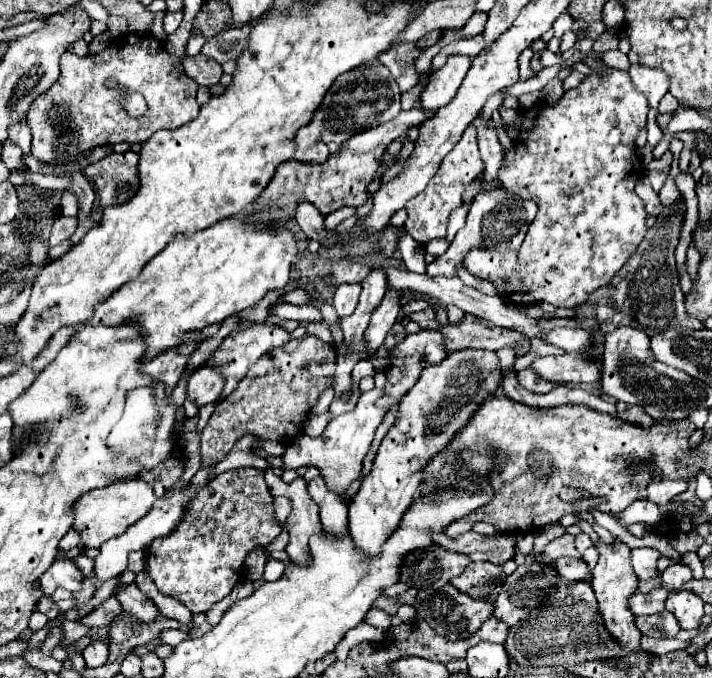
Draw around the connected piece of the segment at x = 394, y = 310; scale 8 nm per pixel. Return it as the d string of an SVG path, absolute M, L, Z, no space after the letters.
M388 289L382 303L374 309L370 325L366 329L366 339L364 339L368 357L372 357L378 351L378 347L384 343L386 333L398 321L398 313L400 313L400 303L398 301L400 301L400 293Z

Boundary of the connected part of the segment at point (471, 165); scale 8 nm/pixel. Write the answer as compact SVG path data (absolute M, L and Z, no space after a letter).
M470 123L464 131L464 135L460 137L458 145L454 145L454 149L450 151L450 155L446 155L446 159L442 159L440 169L436 171L436 175L430 179L430 183L426 185L426 189L412 197L406 203L406 211L408 211L408 219L404 223L404 229L410 231L410 235L420 243L428 243L432 239L438 237L446 237L446 225L448 225L448 215L450 211L454 211L456 207L462 205L462 191L476 179L480 177L484 171L484 163L480 159L478 153L478 133L474 131L474 123Z

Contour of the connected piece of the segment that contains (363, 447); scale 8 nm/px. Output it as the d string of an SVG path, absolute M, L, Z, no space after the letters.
M372 389L362 393L362 397L358 399L356 407L340 417L334 417L328 427L324 429L324 433L320 437L308 437L308 435L300 435L296 437L284 451L282 459L286 469L300 469L300 467L318 467L328 489L334 493L344 491L354 479L360 477L362 471L362 459L366 457L370 443L374 439L374 433L378 429L378 425L384 421L386 411L382 411L376 403L382 397L384 389Z

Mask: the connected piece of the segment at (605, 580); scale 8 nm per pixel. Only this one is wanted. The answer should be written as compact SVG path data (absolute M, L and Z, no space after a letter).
M598 539L594 543L596 551L598 551L598 561L596 567L592 571L592 589L596 593L598 599L598 607L600 613L604 617L604 623L608 627L608 631L624 645L628 645L630 649L638 649L640 647L640 637L642 633L638 631L638 627L634 627L634 613L630 611L626 599L630 599L630 595L634 595L634 591L638 589L638 577L632 569L630 563L630 547L624 545L620 539L614 539L614 543L604 543L602 539Z

